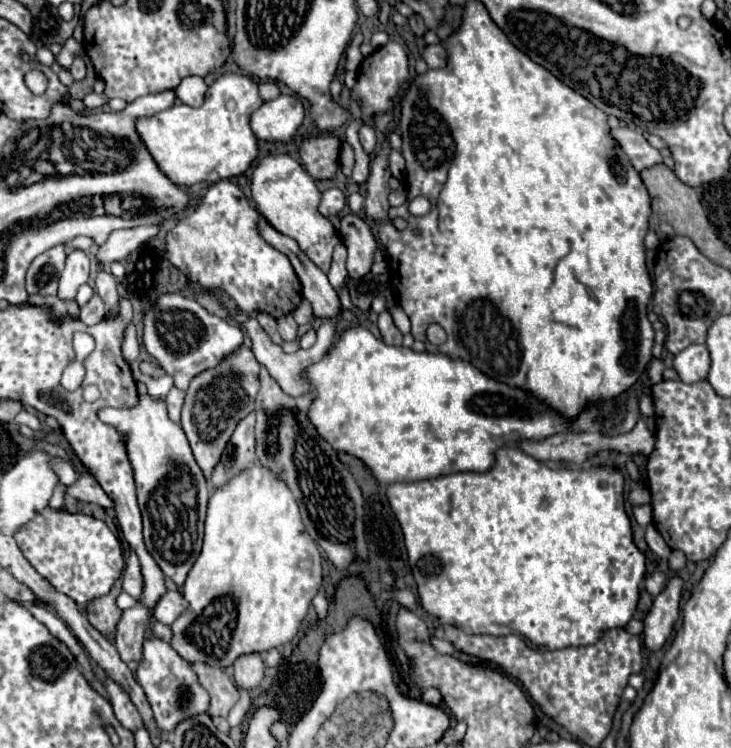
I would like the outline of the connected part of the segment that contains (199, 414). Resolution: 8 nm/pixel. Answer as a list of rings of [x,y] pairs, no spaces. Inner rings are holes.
[[[242,346],[236,354],[224,358],[216,368],[198,374],[186,392],[186,402],[182,408],[182,430],[192,446],[194,458],[202,468],[204,476],[212,476],[212,468],[220,462],[220,456],[236,428],[236,424],[254,410],[254,396],[260,388],[258,368],[254,354]]]

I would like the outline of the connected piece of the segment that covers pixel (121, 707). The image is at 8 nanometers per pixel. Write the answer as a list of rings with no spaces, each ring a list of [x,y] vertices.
[[[106,676],[104,686],[106,686],[106,692],[114,706],[114,714],[120,720],[120,724],[124,728],[128,728],[130,732],[136,732],[142,726],[142,718],[140,718],[136,706],[132,704],[128,692],[124,692],[124,688],[120,688],[120,684],[112,684],[112,680],[108,680],[108,676]]]

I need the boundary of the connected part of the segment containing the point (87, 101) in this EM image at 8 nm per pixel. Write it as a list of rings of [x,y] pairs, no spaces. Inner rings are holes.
[[[90,92],[86,98],[84,98],[84,106],[86,110],[98,110],[102,106],[108,104],[108,96],[102,92],[102,94],[96,94],[96,92]]]

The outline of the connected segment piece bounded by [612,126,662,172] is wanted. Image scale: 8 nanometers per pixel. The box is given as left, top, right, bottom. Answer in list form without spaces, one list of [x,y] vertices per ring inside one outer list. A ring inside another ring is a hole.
[[[620,126],[620,128],[612,130],[612,136],[620,142],[620,146],[628,154],[632,166],[638,172],[642,172],[646,168],[652,168],[652,166],[656,166],[656,164],[662,162],[660,150],[654,148],[654,146],[650,146],[648,140],[640,132],[634,132],[634,130],[626,128],[626,126]]]

